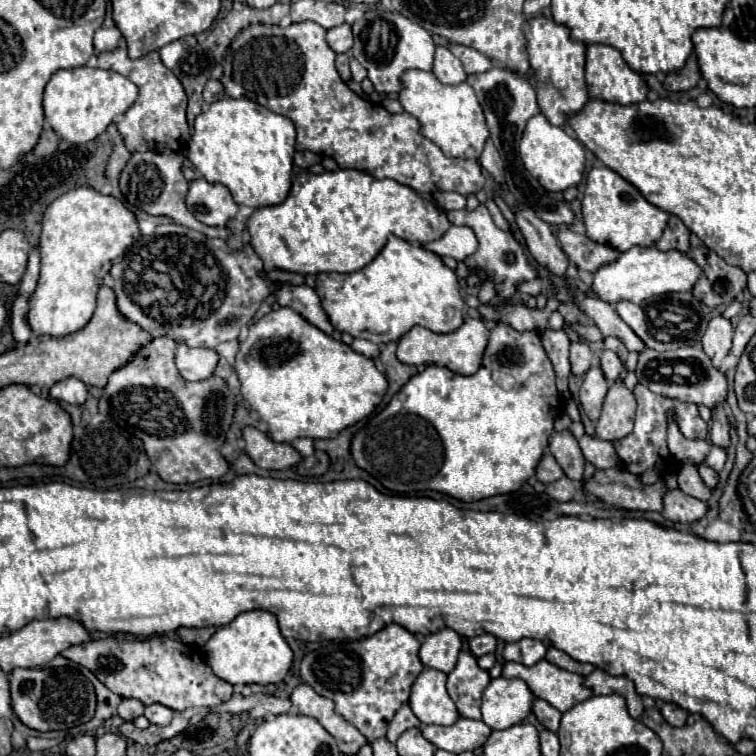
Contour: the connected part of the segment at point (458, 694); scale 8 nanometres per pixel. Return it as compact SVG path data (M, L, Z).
M460 652L456 668L448 674L448 694L454 700L458 714L464 718L480 720L480 702L482 692L490 684L490 676L486 670L482 670L476 662L476 658L470 652Z

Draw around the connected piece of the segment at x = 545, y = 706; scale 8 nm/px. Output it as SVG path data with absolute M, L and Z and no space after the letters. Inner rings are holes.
M534 698L534 702L532 702L532 712L536 714L538 722L540 722L544 728L548 728L548 730L552 730L552 732L558 730L558 724L560 724L562 714L560 714L556 708L552 708L546 700Z

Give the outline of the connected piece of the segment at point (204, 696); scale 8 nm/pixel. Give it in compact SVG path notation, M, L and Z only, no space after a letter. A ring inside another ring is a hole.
M114 636L90 640L80 646L70 646L62 652L64 658L88 668L96 678L120 698L136 698L144 706L162 704L172 710L192 706L216 708L232 698L232 684L220 680L198 652L188 650L180 640L154 636L144 640L120 640Z

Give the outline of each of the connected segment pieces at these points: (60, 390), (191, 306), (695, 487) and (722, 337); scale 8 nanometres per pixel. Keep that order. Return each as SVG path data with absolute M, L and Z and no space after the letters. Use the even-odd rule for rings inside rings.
M66 378L62 382L56 382L50 388L50 396L58 402L70 402L70 404L84 404L88 390L86 384L80 382L78 378Z
M172 219L168 224L154 224L154 234L144 236L132 244L126 256L116 262L110 270L114 278L114 292L118 298L118 310L132 322L140 324L146 332L156 336L168 336L174 342L184 342L188 346L216 348L220 342L236 340L242 326L248 326L252 316L256 314L262 300L274 292L280 306L288 306L296 310L302 318L312 322L312 326L320 328L324 334L332 336L334 326L328 322L320 306L320 298L310 286L290 286L290 284L268 284L260 278L264 270L262 260L254 254L254 250L246 244L244 250L230 250L224 240L208 238L198 230L190 230L186 226L176 224Z
M694 464L680 466L680 470L678 470L678 488L682 492L698 498L698 500L704 500L704 502L710 498L710 488L704 486L704 482L702 482Z
M716 316L710 320L706 334L702 336L702 350L712 358L712 364L720 368L724 356L732 348L732 324L730 320Z

